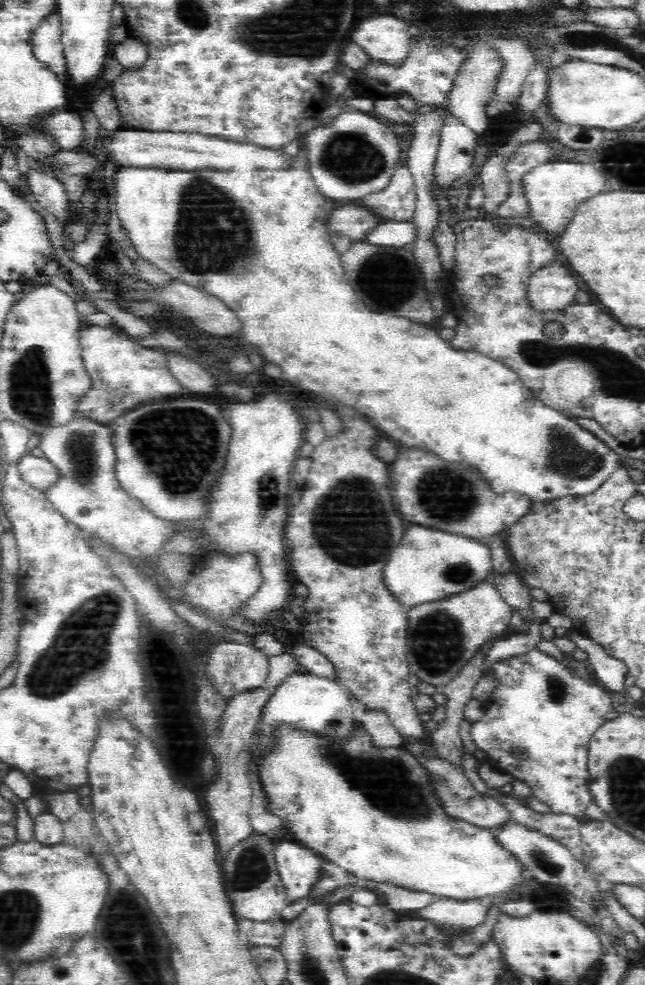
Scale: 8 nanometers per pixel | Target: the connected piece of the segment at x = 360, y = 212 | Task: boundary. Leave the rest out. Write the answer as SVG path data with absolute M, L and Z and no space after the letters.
M344 204L342 208L332 214L330 220L330 234L340 234L349 237L351 240L364 241L366 232L374 230L384 219L360 204Z

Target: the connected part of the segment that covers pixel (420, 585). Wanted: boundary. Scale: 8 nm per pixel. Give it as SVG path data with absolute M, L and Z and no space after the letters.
M422 526L406 530L400 546L388 559L383 575L387 587L407 607L442 601L467 593L476 585L488 582L493 573L491 547L482 541Z

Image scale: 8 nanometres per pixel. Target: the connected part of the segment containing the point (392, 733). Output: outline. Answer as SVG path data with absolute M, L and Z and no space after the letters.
M385 708L366 709L361 716L363 727L372 735L378 746L400 746L403 735L393 725Z

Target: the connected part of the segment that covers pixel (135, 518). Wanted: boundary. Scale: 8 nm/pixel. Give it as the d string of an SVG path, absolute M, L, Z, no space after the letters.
M76 418L68 426L60 426L60 429L51 430L48 436L42 438L38 446L43 450L45 457L62 473L62 478L54 486L48 488L46 496L52 505L81 529L95 532L118 550L139 561L142 556L161 554L159 549L170 539L168 525L164 519L154 516L152 512L140 505L140 502L129 497L116 479L114 472L116 455L110 443L112 434L113 432L106 425L96 423L92 419Z

